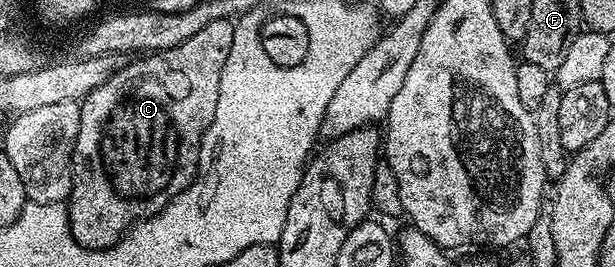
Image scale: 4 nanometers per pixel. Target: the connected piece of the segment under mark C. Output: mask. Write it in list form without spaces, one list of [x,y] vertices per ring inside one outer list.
[[[225,17],[214,19],[214,23],[206,23],[206,27],[198,31],[198,35],[190,35],[186,43],[178,43],[178,47],[158,49],[154,53],[140,55],[129,60],[106,84],[84,98],[80,105],[80,130],[76,140],[76,149],[72,152],[72,192],[68,194],[66,202],[68,222],[72,225],[72,236],[79,245],[85,245],[87,249],[108,249],[125,236],[137,221],[160,213],[177,195],[191,187],[200,166],[200,144],[214,119],[214,111],[218,111],[222,71],[226,67],[226,55],[230,55],[230,43],[234,43],[235,30],[236,26],[231,20]]]

